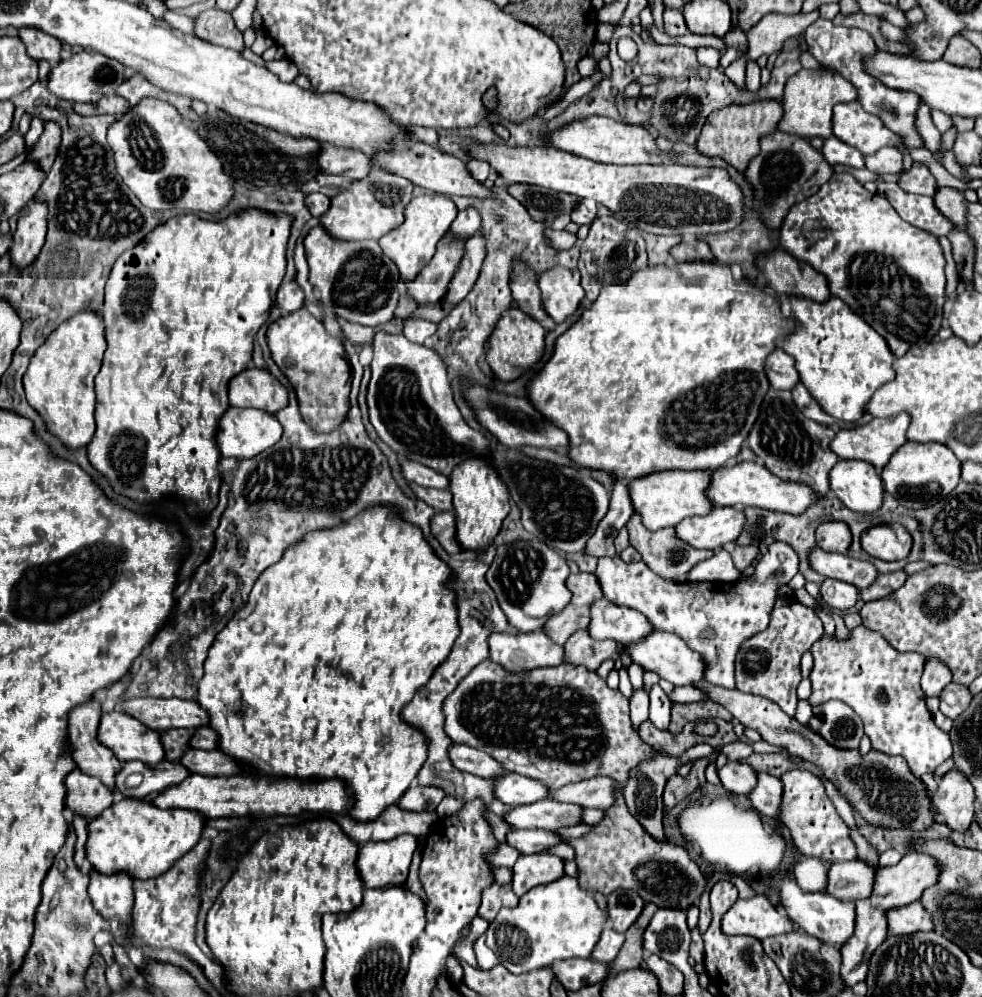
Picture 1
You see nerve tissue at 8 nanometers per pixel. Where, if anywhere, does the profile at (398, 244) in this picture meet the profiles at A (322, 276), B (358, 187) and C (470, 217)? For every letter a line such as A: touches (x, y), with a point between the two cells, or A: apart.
A: touches (390, 259)
B: touches (400, 224)
C: touches (451, 223)

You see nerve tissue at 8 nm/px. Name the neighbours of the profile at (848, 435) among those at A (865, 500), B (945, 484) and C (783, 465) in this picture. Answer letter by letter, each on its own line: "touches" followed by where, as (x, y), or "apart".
A: touches (861, 460)
B: touches (893, 454)
C: touches (831, 447)

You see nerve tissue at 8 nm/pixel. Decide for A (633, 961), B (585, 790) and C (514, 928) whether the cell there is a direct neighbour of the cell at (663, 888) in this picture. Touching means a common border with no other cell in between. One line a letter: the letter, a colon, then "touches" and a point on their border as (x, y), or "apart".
A: touches (652, 903)
B: touches (614, 800)
C: touches (583, 888)

